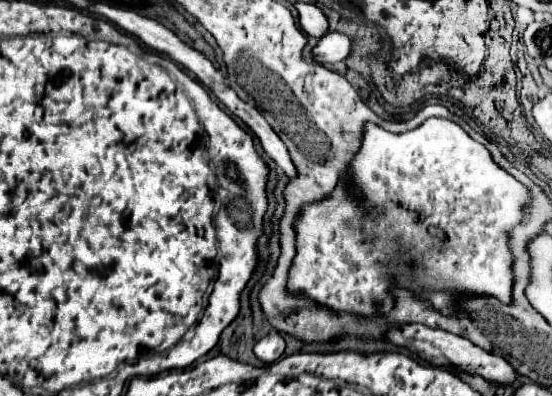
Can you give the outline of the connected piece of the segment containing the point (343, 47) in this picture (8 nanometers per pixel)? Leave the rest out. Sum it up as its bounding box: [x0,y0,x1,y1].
[313,33,351,63]

